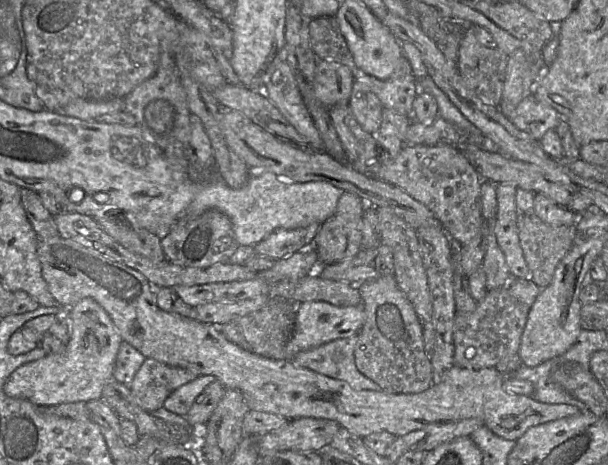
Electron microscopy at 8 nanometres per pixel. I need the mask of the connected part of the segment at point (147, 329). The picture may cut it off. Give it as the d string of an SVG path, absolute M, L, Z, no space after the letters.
M57 235L49 239L38 239L37 254L42 278L58 305L70 308L84 298L92 298L109 315L122 341L130 344L145 358L152 358L169 366L185 368L196 376L211 375L224 388L239 390L243 394L249 410L274 413L287 419L310 417L333 420L360 438L382 431L398 437L421 430L433 423L477 418L482 421L483 426L498 437L514 442L532 427L581 413L578 408L569 404L546 404L536 401L530 396L507 393L503 389L504 375L496 368L474 370L453 366L439 384L432 385L428 390L417 394L389 394L383 391L355 390L345 381L332 379L296 366L292 360L275 360L247 351L228 341L219 330L218 325L201 323L161 310L156 305L153 286L143 275L106 257L92 247Z

